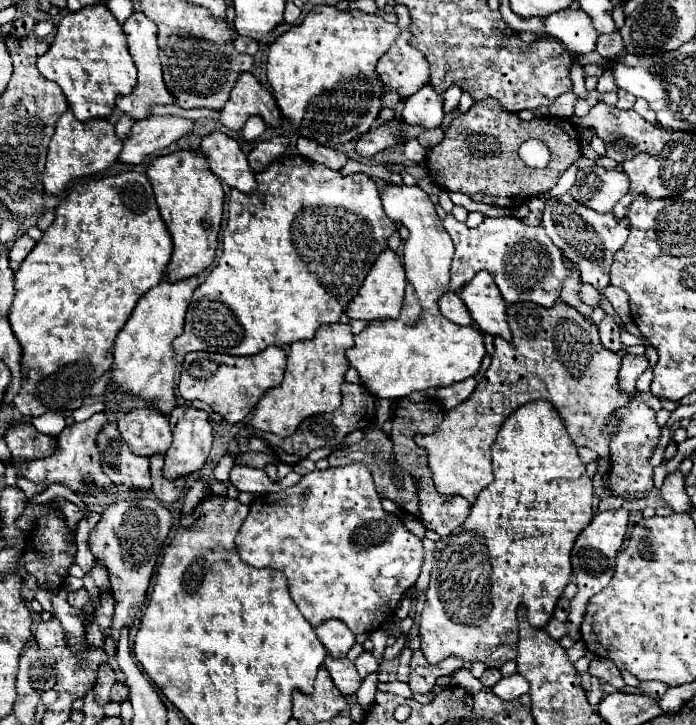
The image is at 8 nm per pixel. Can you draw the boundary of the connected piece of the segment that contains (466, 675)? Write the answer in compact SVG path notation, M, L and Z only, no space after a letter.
M460 669L460 671L456 671L454 675L450 675L450 685L462 687L462 689L466 689L466 691L472 693L472 695L484 689L482 683L480 683L468 669Z

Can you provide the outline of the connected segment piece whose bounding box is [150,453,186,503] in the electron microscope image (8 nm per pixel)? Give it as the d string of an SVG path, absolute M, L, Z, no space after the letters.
M156 453L150 457L150 471L152 471L152 493L164 501L164 503L172 503L176 501L184 487L186 487L186 477L178 477L178 479L166 479L162 475L162 463L164 463L164 455Z

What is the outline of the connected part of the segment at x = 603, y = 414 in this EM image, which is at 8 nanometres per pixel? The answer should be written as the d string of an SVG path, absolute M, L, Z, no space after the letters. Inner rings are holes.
M528 301L526 303L514 303L508 307L508 325L512 329L512 341L506 341L502 337L494 337L492 363L490 363L484 379L476 385L470 399L466 399L464 403L450 409L446 413L444 421L440 423L440 427L432 435L416 435L414 437L414 441L420 447L428 449L428 467L432 471L432 479L434 479L436 489L444 495L462 495L470 503L474 503L478 493L494 479L492 477L490 445L496 439L500 423L520 405L542 397L542 399L552 401L558 407L560 415L564 417L566 429L568 429L572 441L576 443L576 447L584 445L584 447L590 447L592 451L598 453L600 471L592 479L594 491L600 499L610 497L612 493L608 485L609 472L603 471L610 471L611 467L608 458L609 441L618 426L615 412L618 407L624 407L626 401L630 401L628 395L620 395L620 389L616 383L618 367L620 367L618 355L602 347L602 343L598 339L598 329L594 327L592 321L588 317L582 317L574 307L570 307L566 303L556 303L550 309L540 307L536 303L528 303ZM605 425L612 427L612 432L609 435L604 435L603 427Z

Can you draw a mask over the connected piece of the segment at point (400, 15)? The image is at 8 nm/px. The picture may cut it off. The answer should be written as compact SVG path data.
M397 4L394 12L400 25L400 37L384 55L384 59L380 59L378 71L386 87L396 89L400 97L408 97L430 81L430 65L424 55L410 45L412 29L407 7Z

